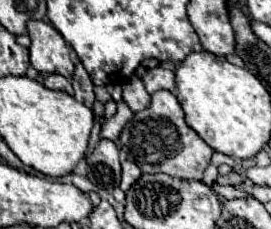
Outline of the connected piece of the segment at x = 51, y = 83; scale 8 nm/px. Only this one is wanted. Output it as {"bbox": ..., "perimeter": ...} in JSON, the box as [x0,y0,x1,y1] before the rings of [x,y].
{"bbox":[42,74,72,94],"perimeter":[[[48,74],[42,84],[44,84],[46,88],[50,88],[50,90],[62,90],[62,92],[66,92],[66,94],[72,94],[70,80],[64,78],[64,76],[60,76],[60,74]]]}

